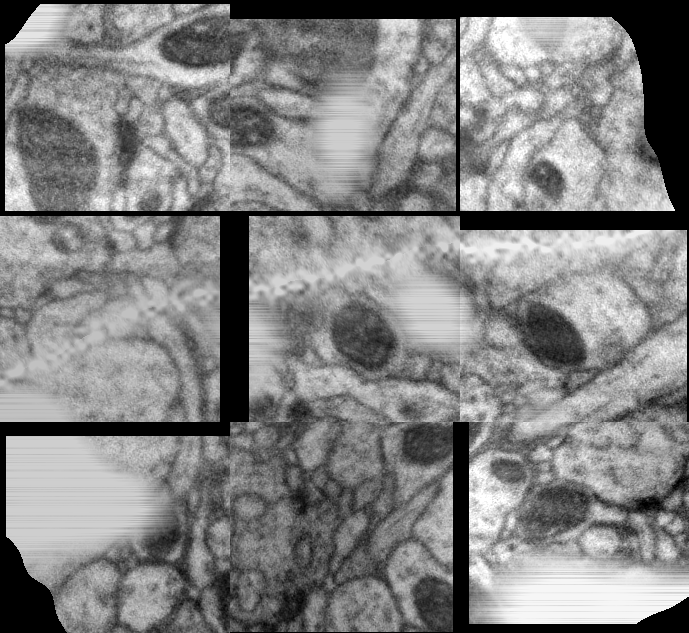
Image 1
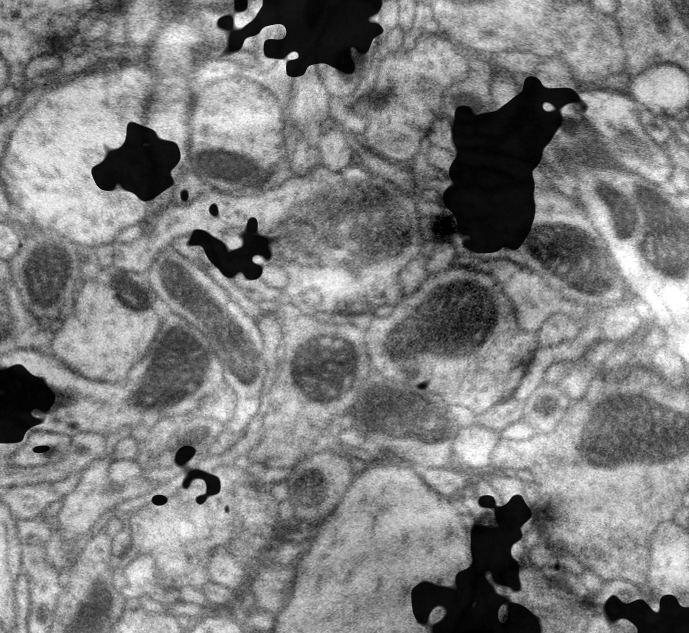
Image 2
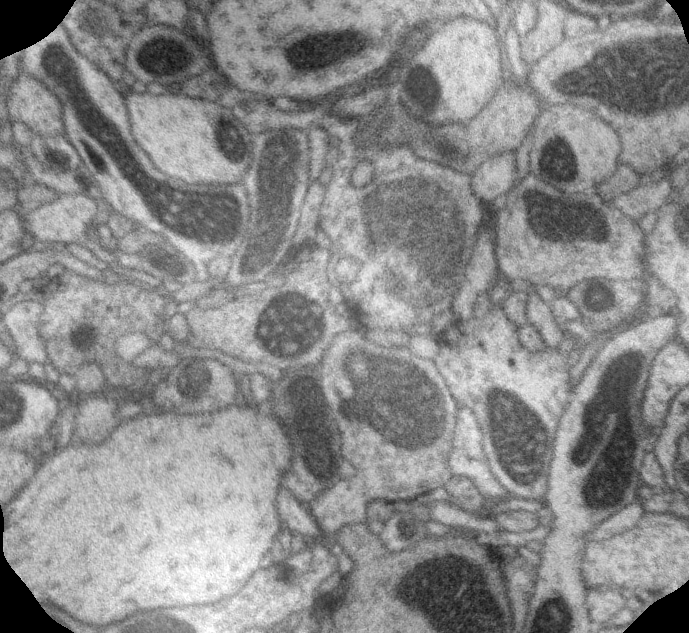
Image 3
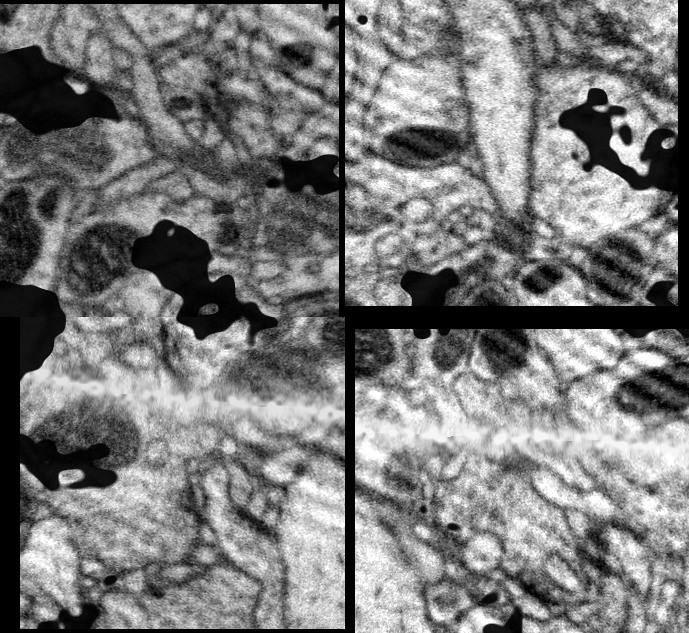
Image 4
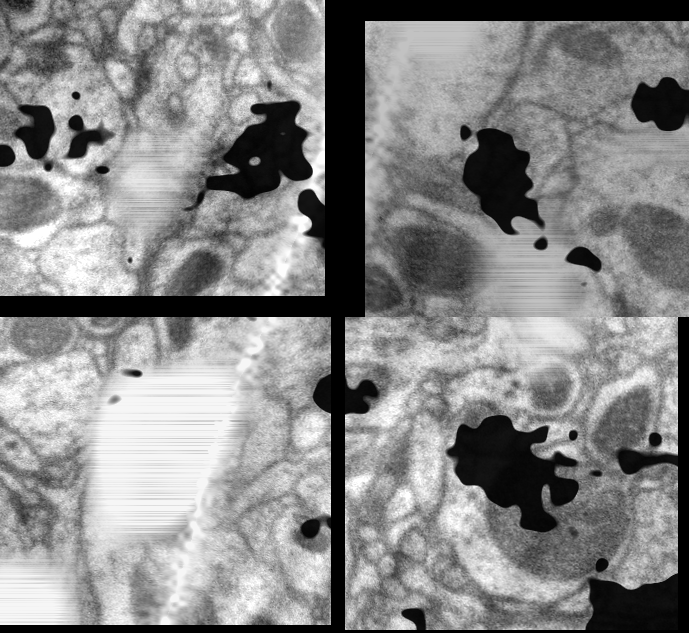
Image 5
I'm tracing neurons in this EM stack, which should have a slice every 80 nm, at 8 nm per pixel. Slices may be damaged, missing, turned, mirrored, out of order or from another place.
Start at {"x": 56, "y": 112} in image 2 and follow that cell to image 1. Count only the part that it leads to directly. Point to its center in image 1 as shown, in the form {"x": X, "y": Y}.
{"x": 632, "y": 447}

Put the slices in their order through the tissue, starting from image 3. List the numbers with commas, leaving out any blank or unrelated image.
3, 2, 4, 1, 5

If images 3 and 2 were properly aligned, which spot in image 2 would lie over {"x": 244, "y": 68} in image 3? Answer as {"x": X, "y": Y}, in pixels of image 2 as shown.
{"x": 86, "y": 229}

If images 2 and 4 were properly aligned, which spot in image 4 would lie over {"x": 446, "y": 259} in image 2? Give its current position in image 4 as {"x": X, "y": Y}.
{"x": 232, "y": 262}

